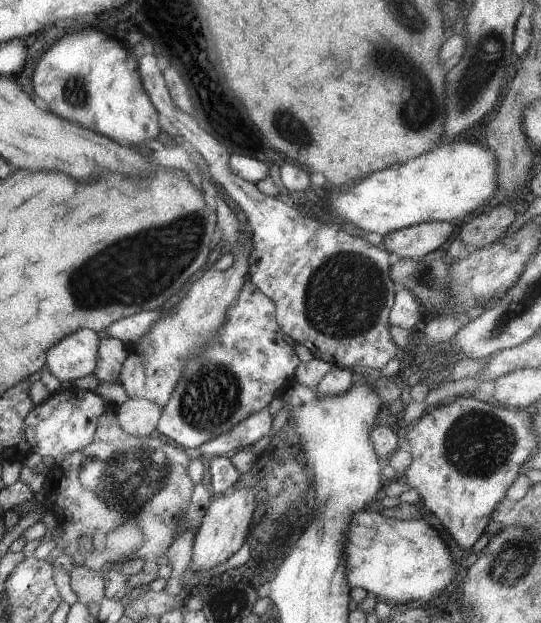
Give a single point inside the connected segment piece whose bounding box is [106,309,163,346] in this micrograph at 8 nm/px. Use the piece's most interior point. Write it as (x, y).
(130, 329)

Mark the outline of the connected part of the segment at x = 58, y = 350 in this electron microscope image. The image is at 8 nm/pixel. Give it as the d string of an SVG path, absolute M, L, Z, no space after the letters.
M77 330L47 350L45 368L60 382L72 383L92 374L97 367L100 341L95 330Z

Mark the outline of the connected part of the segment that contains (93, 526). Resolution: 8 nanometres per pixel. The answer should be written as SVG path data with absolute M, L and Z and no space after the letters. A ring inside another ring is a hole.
M109 407L109 410L105 412L104 415L100 417L99 427L94 435L94 440L79 451L71 452L65 456L62 463L57 464L49 469L46 480L46 489L44 489L44 496L47 500L45 508L54 512L59 516L59 532L56 535L56 548L60 548L62 552L68 555L76 567L88 567L89 569L94 569L94 572L99 572L102 575L102 580L105 581L105 592L104 596L110 600L124 602L125 599L131 594L136 594L139 591L139 586L142 584L154 584L154 580L158 576L158 558L164 556L171 546L171 544L179 536L179 520L177 517L182 517L185 514L185 508L189 506L190 499L193 493L193 488L195 487L195 482L190 478L187 473L187 466L191 463L191 459L184 452L184 448L180 445L174 444L174 442L162 442L156 435L150 436L148 438L135 437L126 434L122 427L117 423L117 416L115 414L115 409ZM83 536L91 536L93 540L94 550L88 555L84 556L79 551L79 540ZM135 557L140 557L142 559L142 564L144 568L138 573L138 575L126 575L124 570L124 565L122 564L125 560L134 560Z

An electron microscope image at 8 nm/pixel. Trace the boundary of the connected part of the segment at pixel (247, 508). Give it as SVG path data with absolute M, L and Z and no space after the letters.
M234 487L234 492L229 496L222 496L212 501L209 508L206 509L205 517L198 527L196 536L193 538L188 575L208 572L210 568L216 568L216 566L234 556L242 548L242 545L247 542L252 516L254 516L256 507L255 492L251 488L238 489Z

